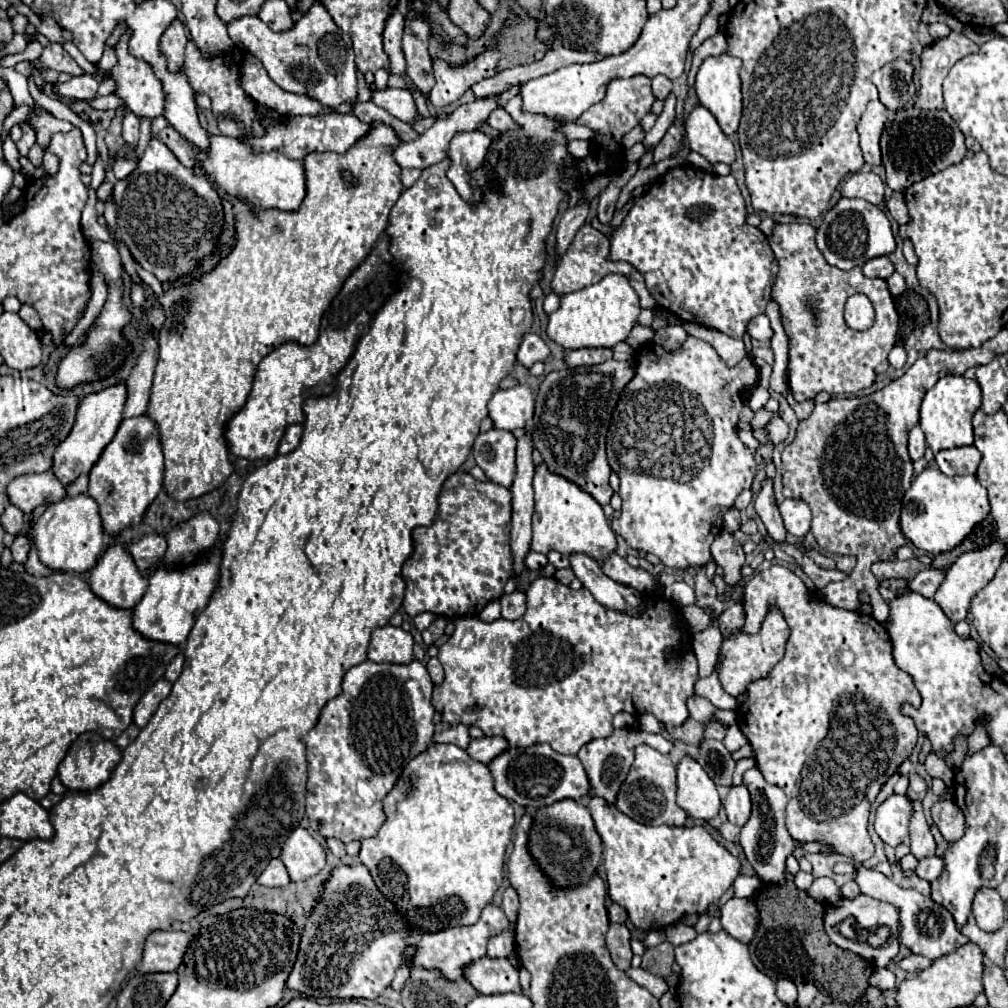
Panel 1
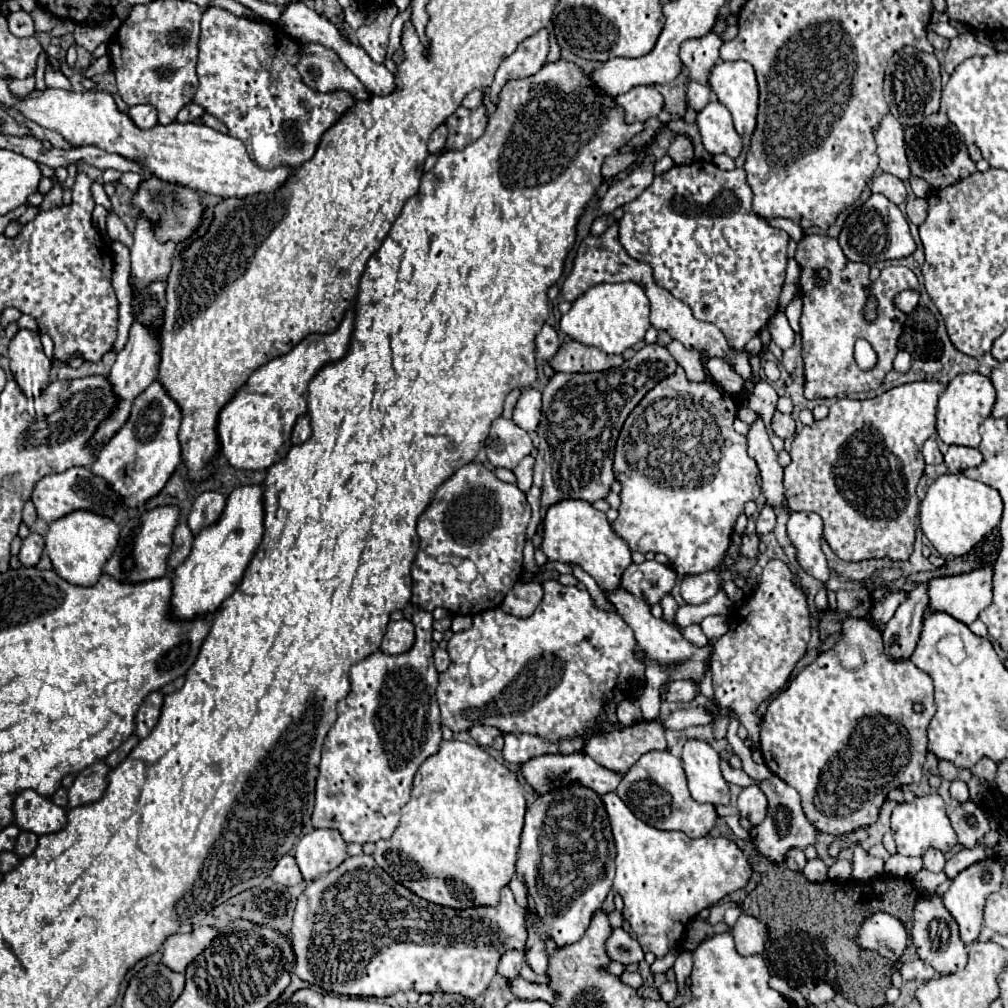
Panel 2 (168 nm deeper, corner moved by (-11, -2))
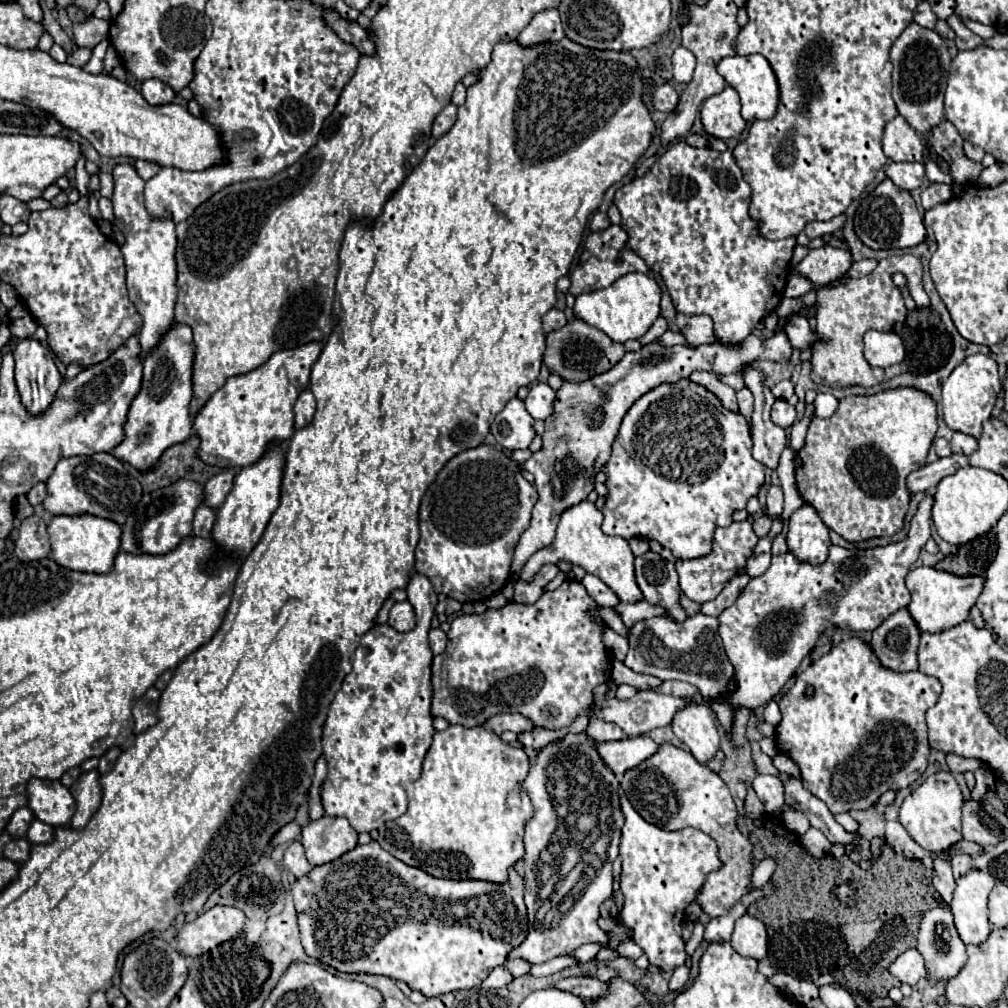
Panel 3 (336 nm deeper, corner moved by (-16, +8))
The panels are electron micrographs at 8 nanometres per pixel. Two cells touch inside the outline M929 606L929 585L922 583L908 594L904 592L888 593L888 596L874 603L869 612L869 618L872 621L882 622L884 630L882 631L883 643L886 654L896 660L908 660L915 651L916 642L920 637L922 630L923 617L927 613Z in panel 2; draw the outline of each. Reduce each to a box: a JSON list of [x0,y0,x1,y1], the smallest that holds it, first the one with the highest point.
[[882,583,929,660],[869,592,906,625]]

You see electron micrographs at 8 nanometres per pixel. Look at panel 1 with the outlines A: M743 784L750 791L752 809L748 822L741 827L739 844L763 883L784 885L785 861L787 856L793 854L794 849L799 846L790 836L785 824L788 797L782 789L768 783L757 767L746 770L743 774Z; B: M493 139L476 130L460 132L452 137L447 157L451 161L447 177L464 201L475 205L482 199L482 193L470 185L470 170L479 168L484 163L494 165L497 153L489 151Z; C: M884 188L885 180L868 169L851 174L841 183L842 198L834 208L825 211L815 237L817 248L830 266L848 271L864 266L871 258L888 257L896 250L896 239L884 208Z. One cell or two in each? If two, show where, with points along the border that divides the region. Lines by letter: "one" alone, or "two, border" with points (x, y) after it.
A: one
B: one
C: two, border (842, 197), (861, 197), (883, 207)

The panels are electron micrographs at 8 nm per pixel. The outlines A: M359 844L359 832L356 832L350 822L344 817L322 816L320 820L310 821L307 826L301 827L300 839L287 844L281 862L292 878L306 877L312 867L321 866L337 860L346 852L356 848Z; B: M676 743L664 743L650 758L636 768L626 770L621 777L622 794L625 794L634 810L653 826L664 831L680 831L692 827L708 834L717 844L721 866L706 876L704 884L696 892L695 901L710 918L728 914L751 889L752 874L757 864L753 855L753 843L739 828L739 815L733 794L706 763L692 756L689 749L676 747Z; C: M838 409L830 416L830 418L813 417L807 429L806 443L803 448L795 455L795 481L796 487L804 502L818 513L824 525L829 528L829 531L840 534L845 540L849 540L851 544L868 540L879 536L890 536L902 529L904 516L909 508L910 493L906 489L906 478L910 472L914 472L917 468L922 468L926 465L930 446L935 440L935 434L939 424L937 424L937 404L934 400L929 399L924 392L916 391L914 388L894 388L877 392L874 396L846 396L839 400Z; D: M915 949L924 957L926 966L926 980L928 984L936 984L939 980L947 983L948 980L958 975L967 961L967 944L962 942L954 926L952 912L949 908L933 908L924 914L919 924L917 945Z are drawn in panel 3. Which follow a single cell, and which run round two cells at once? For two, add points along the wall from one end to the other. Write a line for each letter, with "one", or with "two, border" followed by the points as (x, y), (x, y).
A: two, border (300, 839), (305, 858), (312, 866)
B: one
C: one
D: one

